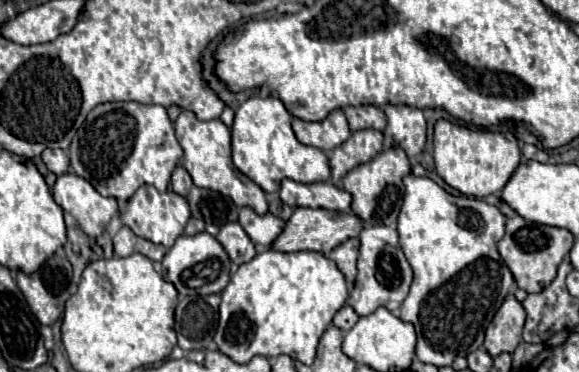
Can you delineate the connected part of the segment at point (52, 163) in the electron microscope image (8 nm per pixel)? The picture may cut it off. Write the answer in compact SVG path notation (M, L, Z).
M46 148L46 150L42 152L42 162L44 162L46 168L48 168L50 172L54 172L56 176L60 176L62 172L68 172L68 168L70 168L70 164L68 164L68 154L66 154L64 150L60 150L60 148L56 148L56 150Z

